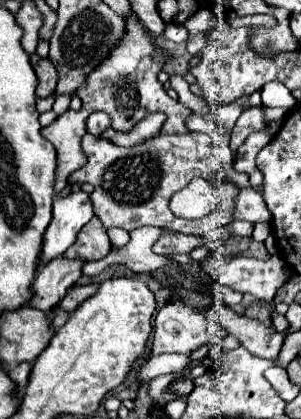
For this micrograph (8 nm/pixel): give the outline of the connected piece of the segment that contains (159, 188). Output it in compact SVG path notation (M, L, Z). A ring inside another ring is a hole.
M187 133L187 135L159 135L141 145L119 147L101 137L83 135L81 139L83 153L87 163L71 173L69 183L89 183L93 185L91 203L105 227L121 227L125 231L133 231L139 227L155 225L167 227L171 231L201 235L213 229L215 213L205 219L179 219L171 217L169 201L195 177L211 177L211 169L215 165L215 157L211 153L209 137L203 133Z

